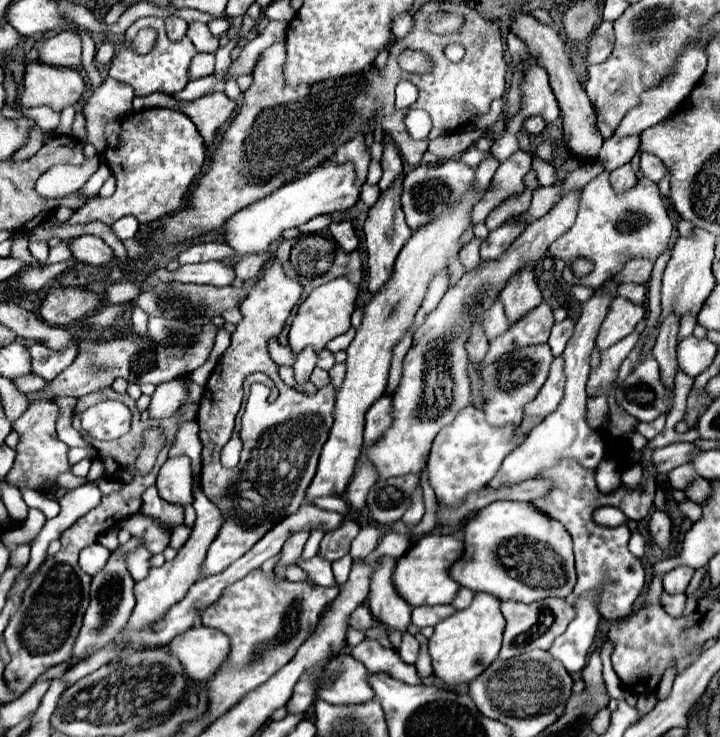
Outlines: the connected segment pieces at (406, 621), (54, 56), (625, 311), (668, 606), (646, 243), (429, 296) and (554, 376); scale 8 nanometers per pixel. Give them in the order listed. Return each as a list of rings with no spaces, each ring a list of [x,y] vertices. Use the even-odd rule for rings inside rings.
[[[380,557],[382,565],[376,569],[370,585],[368,595],[368,607],[376,621],[386,625],[386,629],[406,633],[410,625],[410,613],[412,607],[400,599],[392,585],[392,571],[394,571],[394,559],[392,557]]]
[[[62,31],[42,45],[38,61],[58,67],[80,67],[82,65],[82,41],[76,31]]]
[[[614,297],[610,303],[610,309],[608,309],[608,315],[598,331],[596,347],[600,351],[604,351],[604,347],[608,349],[616,341],[630,335],[634,331],[636,323],[644,319],[644,315],[646,315],[644,305],[632,303],[630,299],[624,299],[624,297]]]
[[[662,593],[662,607],[666,613],[670,613],[672,617],[680,617],[684,613],[684,603],[686,603],[686,595],[668,595]]]
[[[602,171],[584,187],[574,227],[562,237],[558,237],[548,249],[552,257],[558,257],[566,263],[562,277],[570,285],[586,285],[598,289],[606,279],[620,273],[620,269],[628,259],[642,257],[654,261],[668,247],[672,235],[672,221],[658,193],[658,185],[642,177],[632,189],[614,191],[608,175],[610,175],[608,171]],[[578,257],[590,259],[594,263],[592,273],[584,277],[574,275],[572,263]]]
[[[440,271],[440,273],[436,273],[436,277],[434,277],[434,279],[430,281],[430,285],[428,285],[428,293],[426,293],[426,297],[424,297],[424,301],[422,301],[420,309],[418,309],[418,313],[416,313],[414,329],[418,329],[418,325],[424,321],[426,313],[430,313],[430,311],[438,305],[440,297],[446,293],[446,289],[448,289],[448,277],[446,277],[444,271]]]
[[[556,357],[550,369],[550,377],[536,395],[534,401],[530,401],[524,407],[524,417],[540,417],[544,419],[546,415],[554,413],[556,407],[560,405],[564,397],[564,359]]]

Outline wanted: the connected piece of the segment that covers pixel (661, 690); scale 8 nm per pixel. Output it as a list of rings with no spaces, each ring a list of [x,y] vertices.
[[[674,663],[668,667],[662,681],[659,683],[656,691],[654,692],[656,698],[660,701],[668,697],[670,694],[674,679],[676,677],[676,671],[674,669]]]

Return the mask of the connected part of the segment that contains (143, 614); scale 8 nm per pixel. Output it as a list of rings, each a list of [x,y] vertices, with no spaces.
[[[194,485],[192,497],[194,497],[192,505],[196,509],[196,523],[192,527],[190,539],[186,541],[186,545],[178,551],[178,555],[172,561],[166,561],[162,567],[152,567],[148,577],[136,583],[136,589],[134,589],[136,607],[134,607],[132,617],[128,621],[128,629],[142,629],[142,627],[158,621],[174,603],[184,599],[190,585],[198,579],[200,565],[202,565],[202,561],[206,557],[206,551],[208,551],[210,543],[216,539],[216,535],[218,535],[218,531],[220,531],[220,527],[224,523],[224,517],[222,517],[222,511],[202,493],[200,487]]]

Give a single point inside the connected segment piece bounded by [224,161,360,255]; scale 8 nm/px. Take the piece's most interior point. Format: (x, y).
(332, 187)

